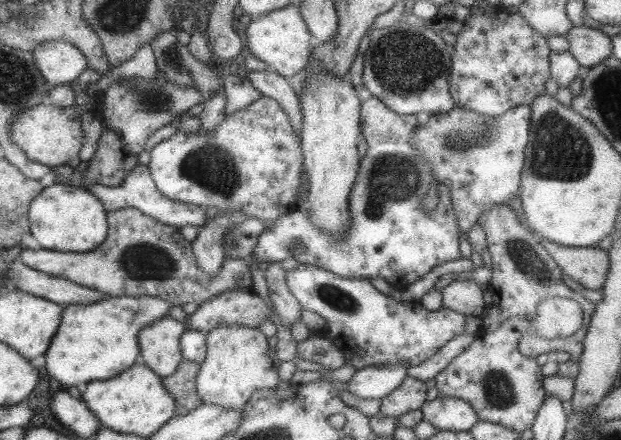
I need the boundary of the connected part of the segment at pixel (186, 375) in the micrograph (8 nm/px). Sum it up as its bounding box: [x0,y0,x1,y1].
[162,358,202,416]

